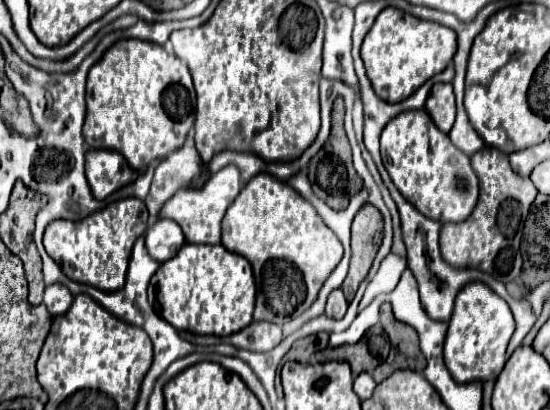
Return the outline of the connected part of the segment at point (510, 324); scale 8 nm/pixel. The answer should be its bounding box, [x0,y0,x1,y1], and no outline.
[445,283,515,383]

